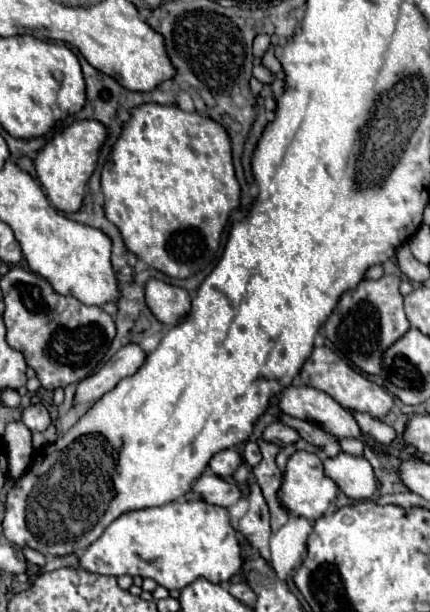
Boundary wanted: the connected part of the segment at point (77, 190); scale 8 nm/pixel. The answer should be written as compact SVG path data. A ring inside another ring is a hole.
M75 120L57 130L55 136L37 152L33 164L41 186L45 188L53 206L61 212L77 212L83 202L85 186L97 166L97 150L107 138L107 128L97 120Z

